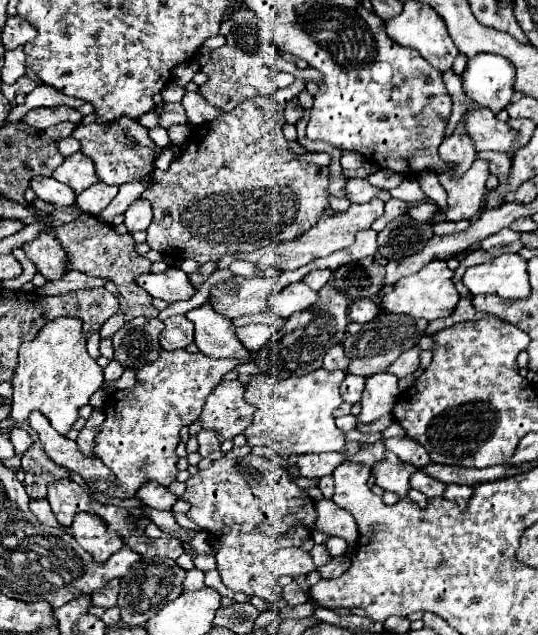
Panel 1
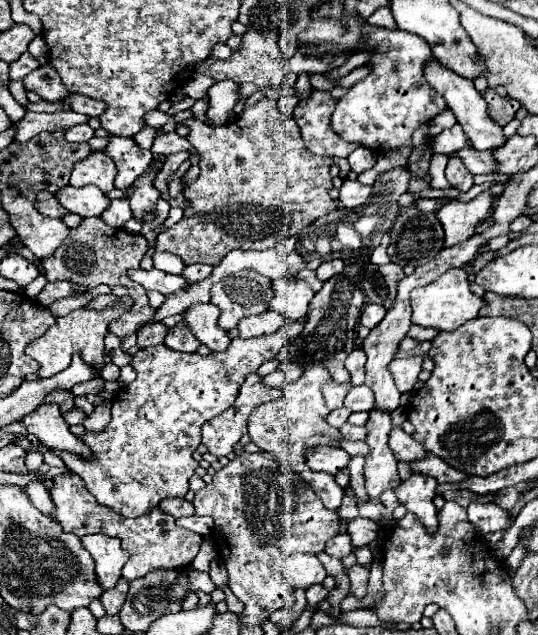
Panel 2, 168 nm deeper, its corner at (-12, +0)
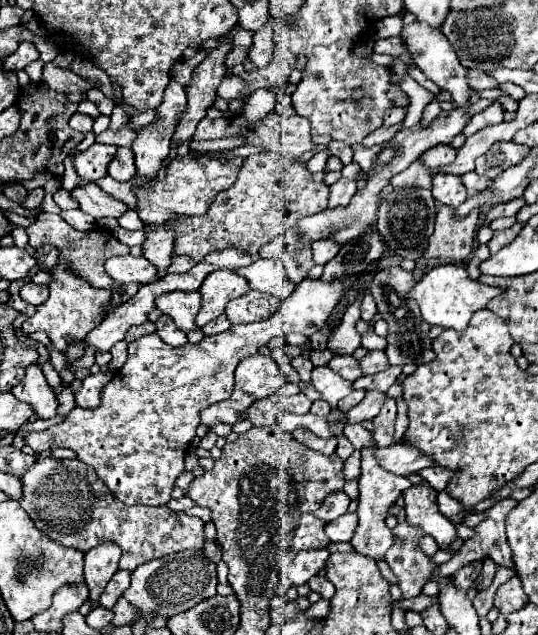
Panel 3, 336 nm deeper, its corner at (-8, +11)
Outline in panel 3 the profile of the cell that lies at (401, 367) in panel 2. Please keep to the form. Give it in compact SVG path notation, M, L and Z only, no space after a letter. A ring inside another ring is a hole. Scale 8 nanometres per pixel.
M390 365L388 369L376 373L376 375L364 375L362 379L354 381L354 389L364 389L364 391L380 391L386 393L390 385L396 383L398 375L402 373L402 367Z

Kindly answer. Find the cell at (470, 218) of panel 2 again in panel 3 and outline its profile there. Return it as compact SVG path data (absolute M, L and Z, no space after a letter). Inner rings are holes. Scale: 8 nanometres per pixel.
M440 207L436 215L436 229L428 239L424 257L428 259L452 259L454 263L466 263L474 251L474 235L480 211L472 211L464 221L452 217L454 209Z

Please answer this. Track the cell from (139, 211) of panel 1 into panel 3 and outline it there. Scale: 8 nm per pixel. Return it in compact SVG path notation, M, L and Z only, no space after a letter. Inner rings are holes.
M170 81L168 89L164 91L164 101L160 109L156 109L156 119L150 125L142 127L132 143L138 177L156 175L156 171L162 165L162 159L168 157L170 141L184 109L186 109L184 87L176 81Z

